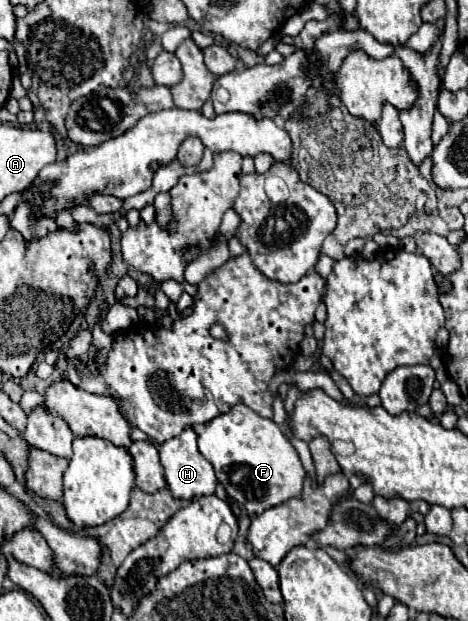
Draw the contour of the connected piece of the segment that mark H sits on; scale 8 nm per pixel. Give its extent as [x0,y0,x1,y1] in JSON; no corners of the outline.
[158,429,218,501]

